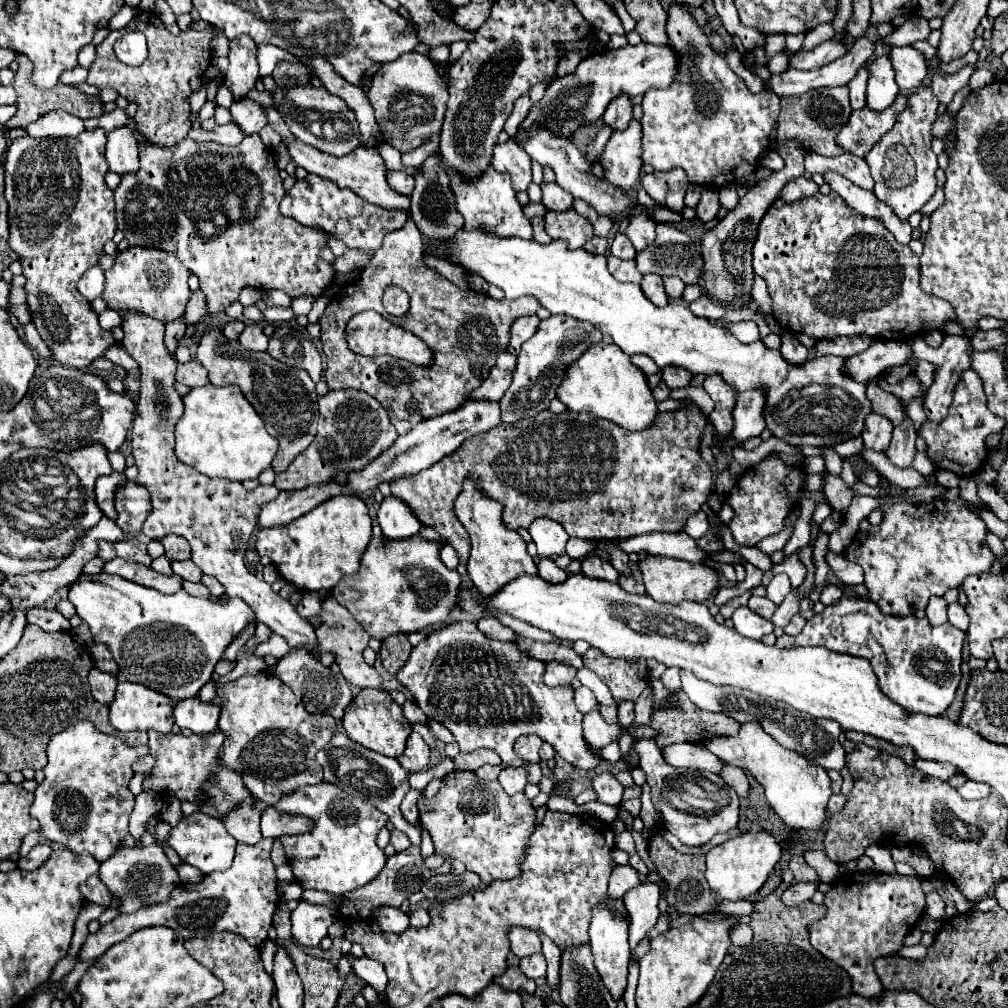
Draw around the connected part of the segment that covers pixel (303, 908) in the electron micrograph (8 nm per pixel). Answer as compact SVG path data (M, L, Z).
M299 900L299 906L291 912L291 932L295 940L311 948L319 946L333 922L339 922L337 910L329 906L311 904L307 900Z

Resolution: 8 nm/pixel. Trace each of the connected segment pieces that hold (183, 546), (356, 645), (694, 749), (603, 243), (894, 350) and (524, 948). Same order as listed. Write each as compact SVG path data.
M165 536L161 538L161 544L165 546L165 556L173 562L173 560L187 560L191 556L191 548L187 544L187 540L183 536Z
M331 592L325 596L325 600L321 602L321 612L317 614L321 618L321 624L315 626L315 634L317 634L317 654L325 654L331 652L335 654L335 662L341 670L341 674L345 676L345 680L353 686L359 688L381 688L381 676L377 674L377 670L369 664L365 664L363 660L363 650L367 648L369 642L369 634L363 630L363 626L349 614L347 608L343 608L333 596Z
M671 744L663 752L665 760L679 768L693 768L693 770L707 770L713 774L721 774L725 762L721 762L713 752L709 752L701 744Z
M593 236L583 248L587 250L587 252L591 252L591 254L607 254L607 238L599 238L599 236Z
M873 340L865 352L845 360L845 372L859 382L867 382L891 368L891 364L905 364L911 358L913 350L905 340Z
M511 928L509 940L511 940L511 952L519 958L541 952L541 938L529 928Z

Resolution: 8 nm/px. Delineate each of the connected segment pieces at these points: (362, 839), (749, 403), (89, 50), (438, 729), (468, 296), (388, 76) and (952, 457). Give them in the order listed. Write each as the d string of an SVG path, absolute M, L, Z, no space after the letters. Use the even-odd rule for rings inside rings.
M321 782L317 786L299 788L297 792L283 796L275 808L315 820L315 828L307 834L281 836L289 866L303 888L315 888L343 896L345 892L369 884L383 870L387 856L375 840L379 830L385 826L387 816L373 804L353 798L333 784Z
M747 390L737 396L737 404L733 408L733 432L731 438L737 444L743 444L749 438L755 438L763 432L763 406L765 398L759 390Z
M87 44L87 46L81 48L81 52L79 52L79 66L89 68L93 60L95 60L95 46L93 46L93 44Z
M429 720L429 728L433 730L433 734L441 740L441 742L453 742L453 734L443 726L443 724L439 724L439 722L433 722L433 720Z
M409 218L403 228L385 236L383 246L375 252L369 266L359 272L359 280L343 286L319 318L323 352L327 356L325 380L329 390L355 388L371 394L385 406L391 424L399 434L409 432L415 424L427 418L441 416L465 404L469 392L473 392L473 388L485 380L489 368L497 362L497 356L507 350L513 320L519 316L535 314L541 306L539 300L533 300L531 296L521 300L493 300L489 294L475 292L471 288L461 290L443 278L437 270L427 268L421 262L421 256L421 234L415 222ZM389 286L399 286L409 294L411 308L405 316L391 316L385 312L381 300L385 288ZM369 308L383 312L393 324L419 336L433 352L431 364L421 368L393 356L365 358L351 352L343 334L345 324L351 316Z
M409 52L389 64L383 64L373 74L367 98L375 110L377 126L381 126L381 136L401 154L419 148L427 142L427 138L441 132L447 106L447 84L437 72L435 62L423 54Z
M969 368L961 374L961 380L955 388L953 404L949 406L949 416L941 424L925 422L919 430L919 436L927 442L929 446L927 454L937 468L951 470L957 476L969 476L969 474L973 476L981 468L981 464L985 464L987 460L985 438L991 432L1001 432L1003 426L1005 426L1005 420L995 416L987 408L987 396L985 396L979 374Z

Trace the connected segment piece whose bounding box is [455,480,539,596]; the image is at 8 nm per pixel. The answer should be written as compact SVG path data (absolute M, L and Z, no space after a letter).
M465 480L465 486L455 500L455 514L471 538L471 556L467 562L467 572L481 596L493 596L493 592L501 592L501 588L517 576L539 574L535 560L527 554L527 544L523 542L523 538L515 530L507 530L503 526L501 510L503 504L479 492L471 480Z

